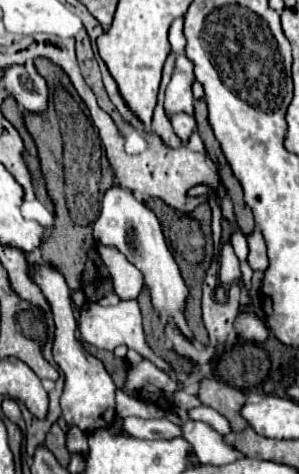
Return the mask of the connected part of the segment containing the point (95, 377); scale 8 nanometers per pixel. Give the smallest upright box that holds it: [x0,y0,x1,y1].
[25,252,115,434]

